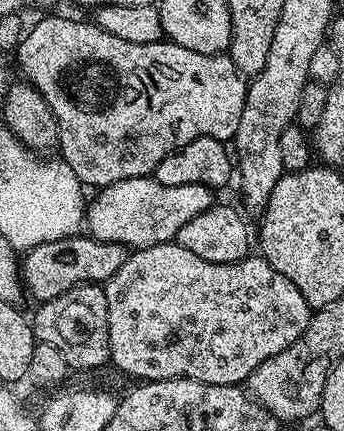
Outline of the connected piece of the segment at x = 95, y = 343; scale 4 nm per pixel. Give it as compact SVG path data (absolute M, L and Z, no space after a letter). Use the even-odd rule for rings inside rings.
M79 283L77 287L60 293L52 301L41 304L39 311L32 315L34 338L39 343L52 345L68 361L71 372L94 371L110 363L110 342L108 341L108 297L97 283Z

